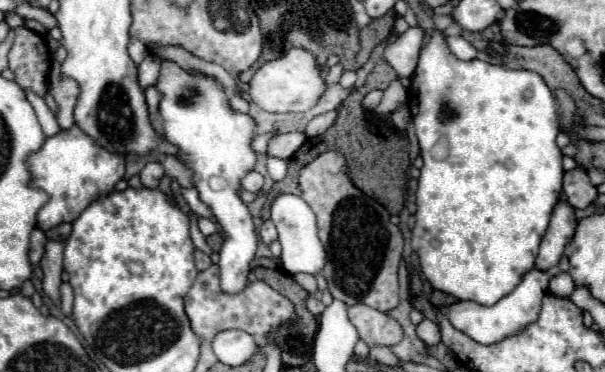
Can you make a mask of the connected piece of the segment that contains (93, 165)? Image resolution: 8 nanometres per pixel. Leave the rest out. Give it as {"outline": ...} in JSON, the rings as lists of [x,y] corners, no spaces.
{"outline":[[[78,126],[46,138],[44,146],[28,156],[28,162],[32,172],[32,186],[44,190],[50,198],[50,202],[38,210],[38,228],[44,232],[56,228],[62,222],[76,220],[90,202],[110,194],[114,184],[124,178],[126,168],[122,156],[110,154],[102,146],[94,144],[94,140],[88,138]]]}

